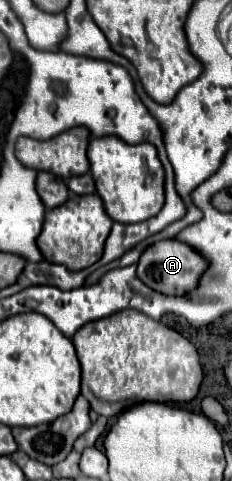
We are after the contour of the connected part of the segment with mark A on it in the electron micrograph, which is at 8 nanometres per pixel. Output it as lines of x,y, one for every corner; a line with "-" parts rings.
160,240
152,246
148,246
138,262
138,278
152,290
166,294
166,296
184,296
198,288
200,278
204,276
208,268
206,258
202,258
200,252
196,252
192,246
180,242
180,240

